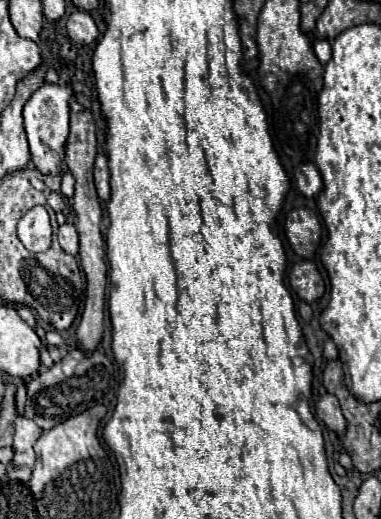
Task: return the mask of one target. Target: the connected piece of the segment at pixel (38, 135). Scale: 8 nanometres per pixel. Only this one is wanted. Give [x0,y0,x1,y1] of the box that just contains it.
[24,83,70,175]

